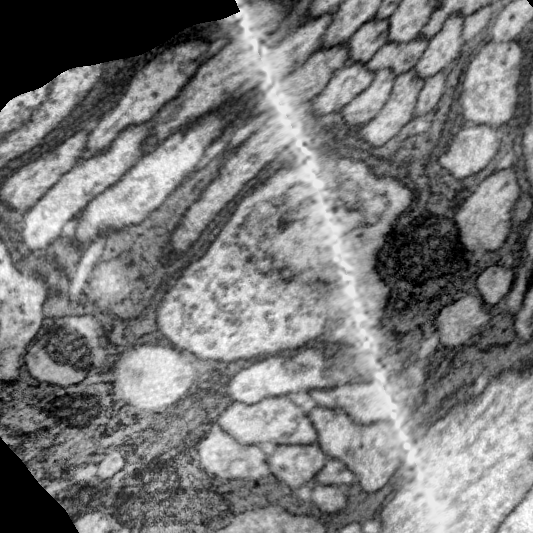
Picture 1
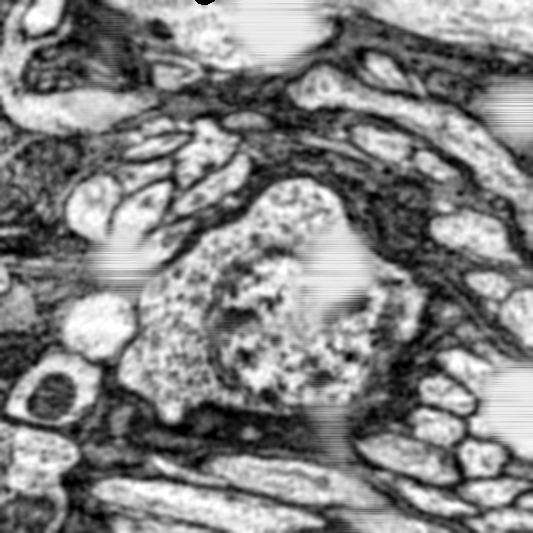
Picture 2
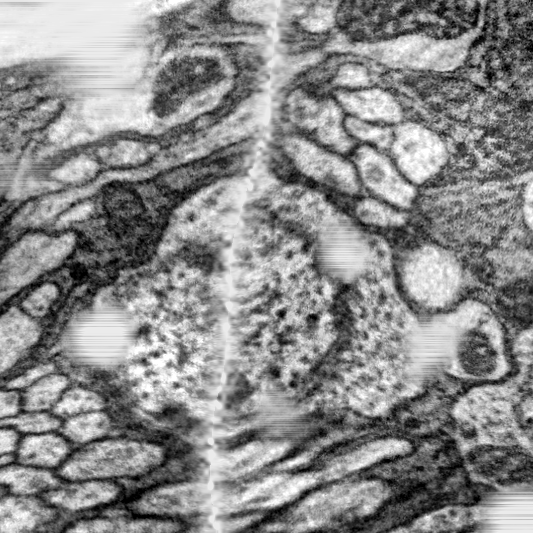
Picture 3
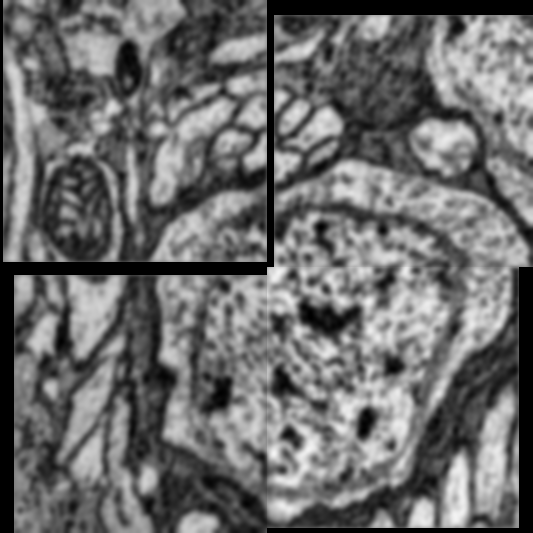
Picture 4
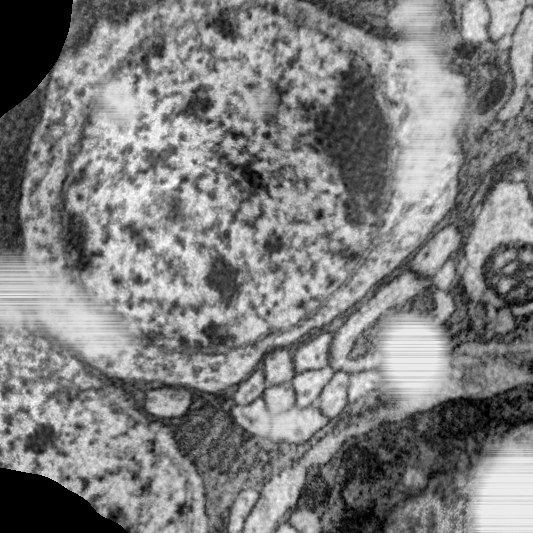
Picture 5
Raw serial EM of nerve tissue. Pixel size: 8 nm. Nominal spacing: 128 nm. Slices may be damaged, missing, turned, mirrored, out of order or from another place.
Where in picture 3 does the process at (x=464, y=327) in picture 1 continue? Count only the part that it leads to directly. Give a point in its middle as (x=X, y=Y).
(x=126, y=152)

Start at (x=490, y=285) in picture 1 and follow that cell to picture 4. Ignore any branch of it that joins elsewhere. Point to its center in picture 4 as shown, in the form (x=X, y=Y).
(x=86, y=465)

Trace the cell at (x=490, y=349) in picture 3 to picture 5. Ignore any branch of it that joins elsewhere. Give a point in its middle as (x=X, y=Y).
(x=163, y=403)

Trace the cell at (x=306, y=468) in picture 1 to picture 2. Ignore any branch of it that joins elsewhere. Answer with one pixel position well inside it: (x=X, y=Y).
(x=140, y=174)

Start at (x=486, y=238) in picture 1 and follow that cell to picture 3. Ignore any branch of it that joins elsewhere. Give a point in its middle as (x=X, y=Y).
(x=20, y=267)

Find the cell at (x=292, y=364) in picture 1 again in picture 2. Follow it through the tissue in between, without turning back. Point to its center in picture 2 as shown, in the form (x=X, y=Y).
(x=160, y=246)

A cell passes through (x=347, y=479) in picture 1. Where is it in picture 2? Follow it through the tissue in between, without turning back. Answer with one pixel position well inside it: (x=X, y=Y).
(x=158, y=146)

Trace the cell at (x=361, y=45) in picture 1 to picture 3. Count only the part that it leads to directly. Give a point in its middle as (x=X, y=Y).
(x=49, y=450)

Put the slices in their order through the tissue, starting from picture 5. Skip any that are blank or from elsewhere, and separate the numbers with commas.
5, 4, 3, 2, 1

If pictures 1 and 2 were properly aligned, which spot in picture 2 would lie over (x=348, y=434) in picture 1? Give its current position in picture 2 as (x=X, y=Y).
(x=212, y=152)

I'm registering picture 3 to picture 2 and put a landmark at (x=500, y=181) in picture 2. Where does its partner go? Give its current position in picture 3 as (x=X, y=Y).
(x=34, y=183)

